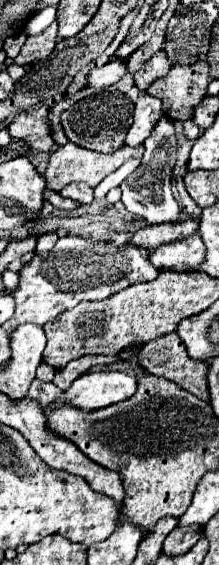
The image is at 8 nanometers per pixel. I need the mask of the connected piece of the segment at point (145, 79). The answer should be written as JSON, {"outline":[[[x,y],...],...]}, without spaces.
{"outline":[[[159,51],[157,55],[153,55],[137,73],[135,73],[135,85],[139,87],[139,91],[147,91],[147,87],[159,79],[165,77],[171,69],[171,63],[167,59],[167,55],[163,51]]]}

